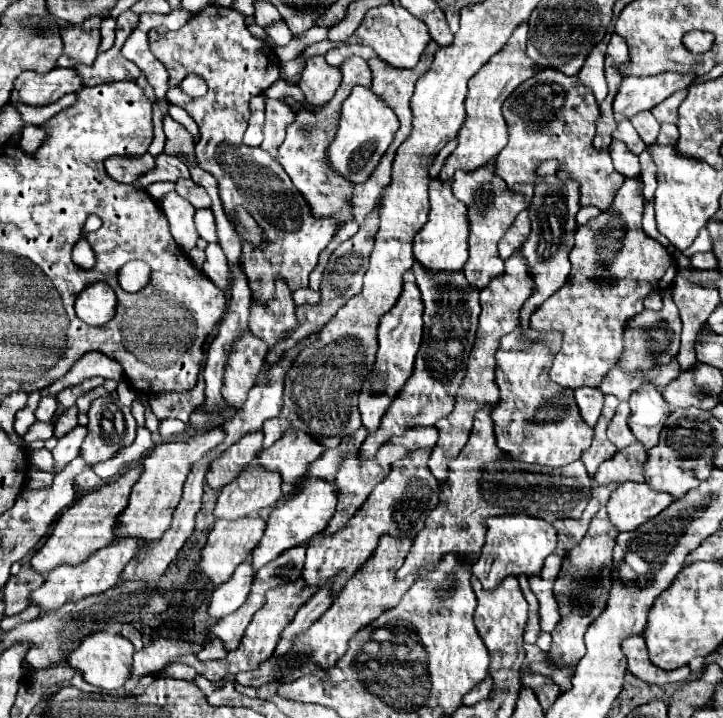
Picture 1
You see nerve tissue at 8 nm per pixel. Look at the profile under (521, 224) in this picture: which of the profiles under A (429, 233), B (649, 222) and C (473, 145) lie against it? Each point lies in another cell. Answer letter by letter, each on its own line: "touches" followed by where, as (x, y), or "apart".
A: apart
B: apart
C: apart

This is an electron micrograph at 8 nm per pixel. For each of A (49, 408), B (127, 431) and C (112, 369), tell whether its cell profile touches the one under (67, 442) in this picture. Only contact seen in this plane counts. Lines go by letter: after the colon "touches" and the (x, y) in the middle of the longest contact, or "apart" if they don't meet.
A: apart
B: touches (83, 440)
C: apart

